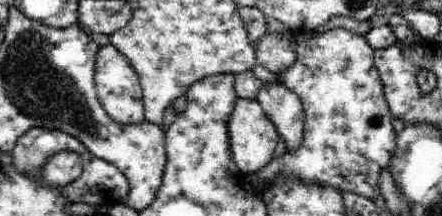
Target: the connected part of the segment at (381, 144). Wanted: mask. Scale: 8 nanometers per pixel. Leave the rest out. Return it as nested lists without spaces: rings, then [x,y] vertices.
[[[334,30],[315,34],[314,38],[303,39],[299,31],[281,32],[281,37],[291,41],[295,49],[295,62],[278,76],[278,81],[295,92],[305,109],[305,132],[303,142],[297,151],[285,153],[258,170],[259,184],[269,184],[279,175],[297,175],[307,183],[333,185],[341,192],[349,191],[370,199],[381,195],[378,185],[379,175],[388,173],[388,166],[395,154],[396,138],[393,129],[393,115],[384,96],[383,84],[375,66],[375,50],[369,45],[365,35],[344,30]]]

